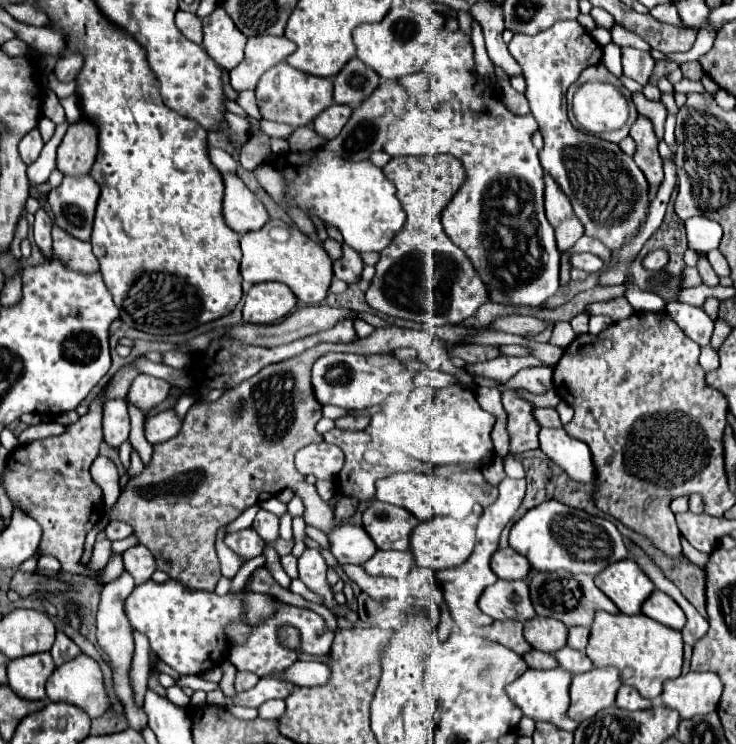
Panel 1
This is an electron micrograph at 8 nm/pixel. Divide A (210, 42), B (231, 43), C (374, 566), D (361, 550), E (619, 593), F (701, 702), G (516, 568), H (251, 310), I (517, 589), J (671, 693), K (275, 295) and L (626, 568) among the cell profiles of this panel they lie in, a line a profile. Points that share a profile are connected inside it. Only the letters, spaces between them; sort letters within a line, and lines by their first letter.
A B
C
D
E L
F J
G
H K
I

